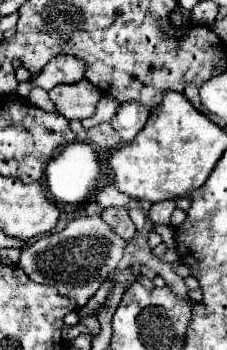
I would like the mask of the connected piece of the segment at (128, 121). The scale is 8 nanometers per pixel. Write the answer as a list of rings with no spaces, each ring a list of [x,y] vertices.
[[[124,102],[116,112],[112,126],[124,142],[132,142],[150,118],[150,110],[140,102]]]

